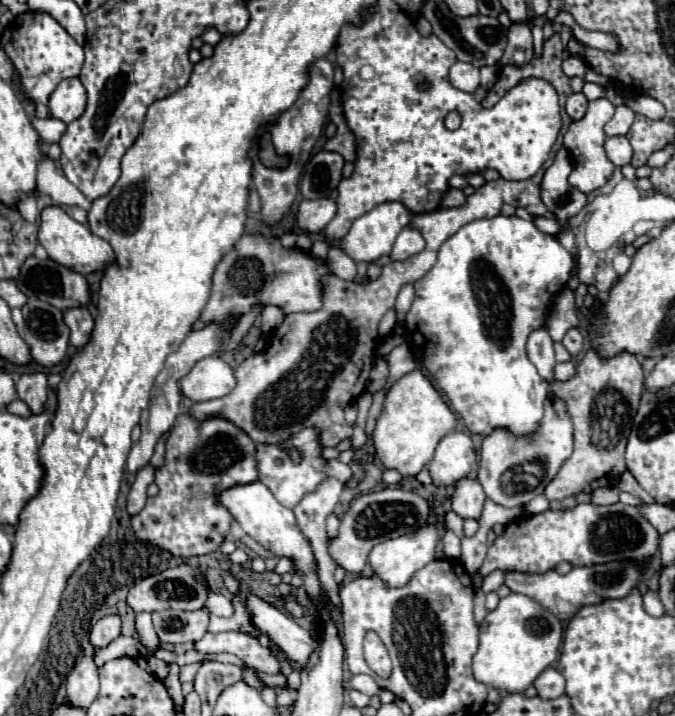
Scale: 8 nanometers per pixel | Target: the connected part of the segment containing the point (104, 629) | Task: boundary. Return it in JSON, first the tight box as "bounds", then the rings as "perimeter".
{"bounds":[90,616,122,648],"perimeter":[[[104,616],[94,624],[90,632],[90,642],[94,648],[106,648],[112,640],[120,636],[120,630],[122,630],[120,616]]]}

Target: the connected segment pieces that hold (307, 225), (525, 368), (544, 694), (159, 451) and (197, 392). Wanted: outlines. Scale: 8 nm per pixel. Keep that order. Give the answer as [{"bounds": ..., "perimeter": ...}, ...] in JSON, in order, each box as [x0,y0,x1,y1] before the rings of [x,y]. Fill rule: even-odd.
[{"bounds":[296,198,336,234],"perimeter":[[[330,198],[304,200],[304,202],[300,202],[296,222],[298,222],[300,230],[318,234],[334,218],[334,212],[336,212],[336,202]]]},{"bounds":[404,216,574,436],"perimeter":[[[494,216],[494,218],[488,218],[488,220],[474,220],[466,226],[462,226],[450,240],[446,240],[442,244],[442,248],[438,250],[438,262],[430,268],[430,272],[418,280],[414,284],[414,290],[416,290],[416,296],[414,296],[414,302],[412,302],[412,308],[410,312],[406,314],[406,322],[404,322],[404,328],[406,328],[406,336],[408,336],[408,344],[410,348],[416,352],[416,356],[420,358],[422,366],[430,372],[430,376],[434,378],[436,386],[444,392],[444,396],[448,398],[450,406],[464,418],[464,424],[476,432],[476,434],[490,434],[494,428],[510,428],[510,432],[514,432],[514,436],[526,436],[526,434],[532,434],[534,428],[538,428],[538,422],[542,418],[542,404],[544,400],[550,396],[548,392],[548,384],[538,376],[534,364],[528,360],[526,356],[526,338],[528,334],[534,330],[534,328],[540,328],[544,318],[546,318],[546,312],[550,308],[550,302],[552,302],[552,296],[554,292],[558,292],[564,282],[570,278],[570,270],[572,270],[574,262],[572,262],[572,256],[564,250],[564,246],[558,242],[556,236],[550,236],[550,234],[544,234],[540,232],[532,220],[522,220],[522,218],[516,218],[516,216]]]},{"bounds":[534,668,564,700],"perimeter":[[[546,668],[546,672],[542,672],[538,676],[538,680],[534,682],[538,696],[548,700],[548,698],[558,698],[564,694],[564,676],[556,670],[556,668]]]},{"bounds":[150,432,170,468],"perimeter":[[[170,432],[162,434],[162,438],[158,440],[158,444],[156,444],[156,448],[154,448],[154,454],[152,454],[152,458],[150,458],[150,464],[152,464],[154,468],[160,468],[160,466],[164,464],[164,444],[166,444],[168,436],[170,436]]]},{"bounds":[178,356,234,402],"perimeter":[[[208,356],[198,360],[178,384],[182,394],[192,402],[206,402],[222,398],[234,388],[234,372],[222,358]]]}]

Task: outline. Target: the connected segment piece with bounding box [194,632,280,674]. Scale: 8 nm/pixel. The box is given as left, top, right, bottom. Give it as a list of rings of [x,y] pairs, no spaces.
[[[220,632],[220,634],[206,634],[200,642],[194,642],[194,650],[200,654],[236,654],[242,658],[248,666],[268,672],[268,674],[278,674],[280,672],[280,660],[270,656],[266,648],[258,644],[258,640],[250,634],[244,632]]]

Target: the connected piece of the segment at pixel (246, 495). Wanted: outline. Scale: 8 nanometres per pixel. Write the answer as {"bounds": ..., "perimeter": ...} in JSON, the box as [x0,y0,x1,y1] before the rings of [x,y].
{"bounds":[220,480,324,604],"perimeter":[[[260,480],[250,482],[250,484],[238,484],[232,488],[226,488],[220,492],[220,502],[230,510],[230,514],[234,516],[234,520],[238,520],[238,524],[242,526],[242,530],[254,538],[256,542],[260,542],[264,548],[272,550],[276,556],[288,556],[294,560],[294,570],[302,574],[304,578],[304,588],[308,592],[310,598],[314,598],[316,602],[324,604],[324,594],[322,594],[322,586],[316,574],[316,560],[310,548],[310,542],[306,540],[306,536],[302,536],[302,532],[298,532],[298,524],[294,520],[294,512],[286,506],[282,506],[274,494],[270,492],[268,486],[264,486]]]}

